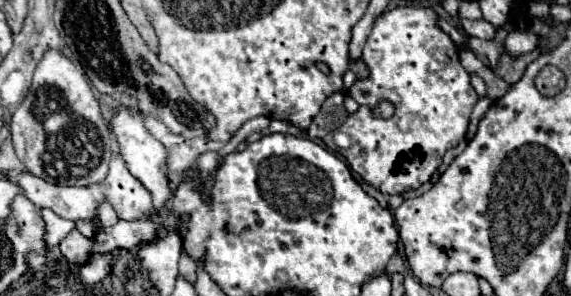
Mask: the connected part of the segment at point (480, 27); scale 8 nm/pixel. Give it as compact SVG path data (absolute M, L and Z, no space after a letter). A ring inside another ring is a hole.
M461 19L463 29L467 31L467 35L471 37L479 37L479 39L493 39L495 35L495 27L491 23L487 23L485 19Z

